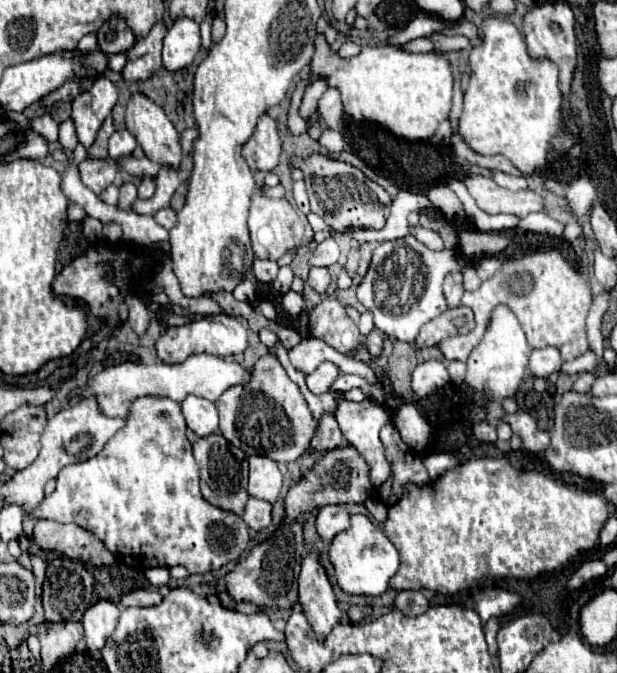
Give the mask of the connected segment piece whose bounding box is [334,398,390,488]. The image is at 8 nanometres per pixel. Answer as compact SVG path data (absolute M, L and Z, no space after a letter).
M366 398L362 402L340 400L340 404L336 408L336 414L334 414L338 424L340 424L340 430L342 430L344 438L346 438L346 442L356 446L362 452L362 456L366 458L366 462L370 466L370 480L372 480L374 488L378 488L390 476L390 464L388 464L386 456L384 456L384 446L382 446L382 442L378 438L382 426L388 422L388 414L390 412L388 412L386 406L382 406L382 404L378 404L378 402L370 400L370 398Z

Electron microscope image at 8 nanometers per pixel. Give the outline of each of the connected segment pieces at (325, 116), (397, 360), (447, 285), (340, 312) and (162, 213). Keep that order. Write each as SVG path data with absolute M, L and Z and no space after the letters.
M330 86L324 96L318 102L318 114L320 114L320 122L312 124L308 128L308 134L312 138L320 138L320 132L324 128L336 128L342 130L342 102L340 102L340 92L338 88Z
M394 342L394 352L390 356L390 368L388 376L396 388L396 394L400 396L402 402L412 402L416 404L416 394L410 388L410 374L416 368L418 358L416 358L416 348L408 342Z
M460 272L448 274L448 278L446 278L446 282L444 282L444 296L446 296L448 308L456 308L456 306L460 306L460 298L462 298L462 294L464 294L462 274L460 274Z
M324 298L310 312L310 334L342 354L350 354L360 346L358 326L346 314L344 304L334 298Z
M164 208L164 210L158 210L158 212L154 214L154 218L156 218L156 222L158 222L160 226L164 226L166 230L174 228L174 226L176 226L176 222L178 222L178 218L176 218L176 212L174 212L172 208Z

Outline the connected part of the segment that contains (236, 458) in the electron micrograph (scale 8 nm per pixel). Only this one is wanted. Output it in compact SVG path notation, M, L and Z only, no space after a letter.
M210 434L206 438L200 438L194 444L194 458L200 466L200 488L202 488L202 496L224 510L232 510L236 514L244 512L244 504L248 500L248 462L246 456L240 448L232 446L224 436L220 434Z

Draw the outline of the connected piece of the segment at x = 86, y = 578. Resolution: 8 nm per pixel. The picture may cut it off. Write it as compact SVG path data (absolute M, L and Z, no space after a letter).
M58 558L48 564L46 580L50 582L50 594L44 594L46 620L80 620L84 610L92 602L94 578L84 564L70 558Z

